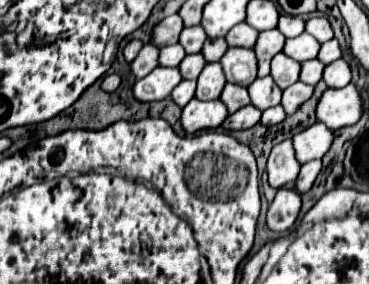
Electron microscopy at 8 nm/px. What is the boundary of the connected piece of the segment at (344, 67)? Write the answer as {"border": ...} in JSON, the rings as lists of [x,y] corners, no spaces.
{"border":[[[343,58],[331,62],[323,70],[323,80],[325,80],[325,84],[329,88],[343,88],[343,86],[347,86],[351,82],[351,68],[349,68],[349,64]]]}

